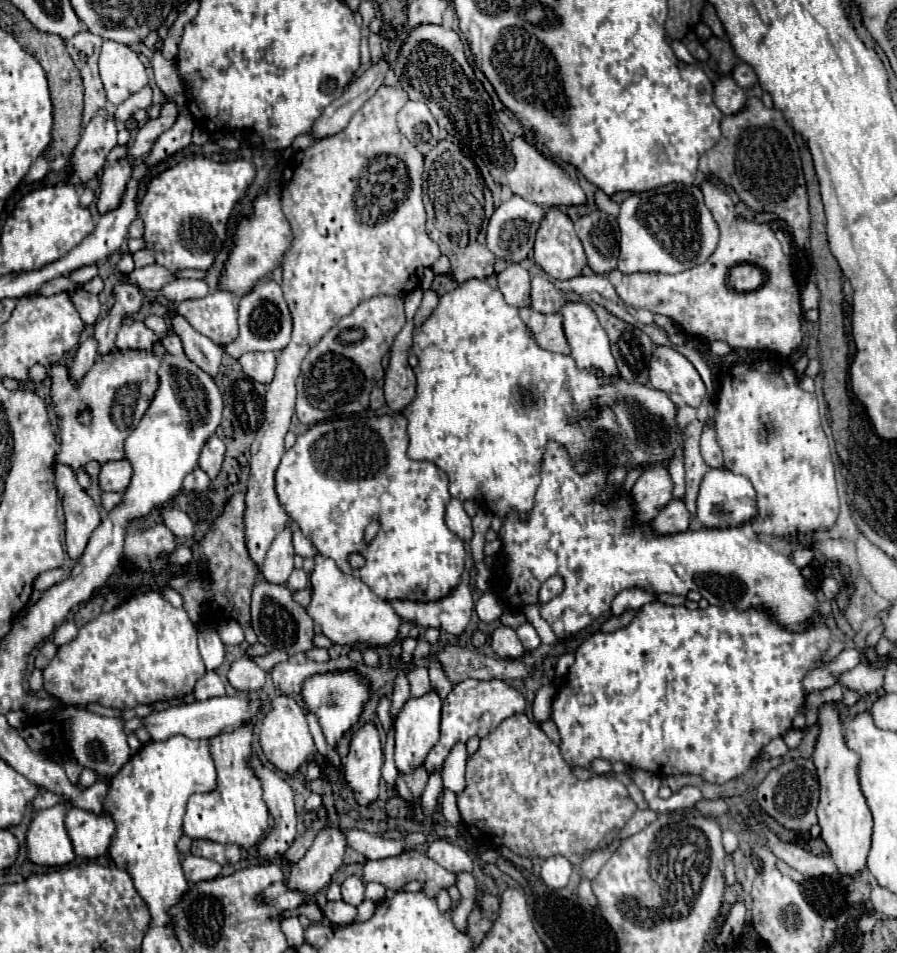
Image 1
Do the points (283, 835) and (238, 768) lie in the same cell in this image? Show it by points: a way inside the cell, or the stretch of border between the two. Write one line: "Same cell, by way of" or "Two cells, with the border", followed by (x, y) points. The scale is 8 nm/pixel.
Two cells, with the border (253, 754), (249, 759), (249, 765), (256, 778), (260, 781), (263, 799), (268, 805), (269, 813), (271, 814), (271, 828), (256, 848)

